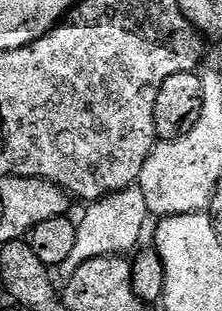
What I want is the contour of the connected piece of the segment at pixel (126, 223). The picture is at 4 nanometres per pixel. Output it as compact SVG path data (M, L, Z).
M138 184L111 193L99 201L92 201L84 209L87 210L84 211L83 218L78 218L77 221L79 227L77 243L73 246L69 259L65 259L65 263L61 267L62 272L67 275L77 271L77 267L81 267L81 263L89 263L89 259L130 254L140 244L138 241L142 239L143 228L146 227L147 220L149 220L145 198Z

